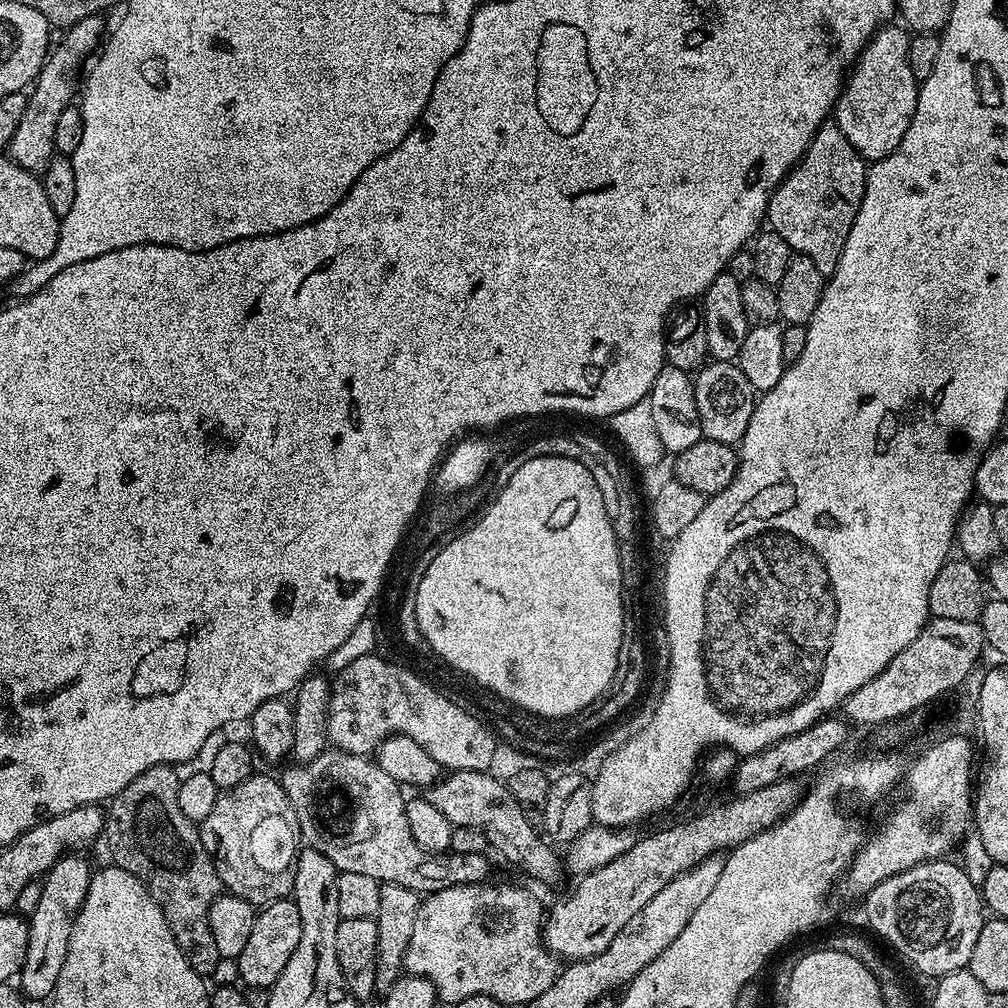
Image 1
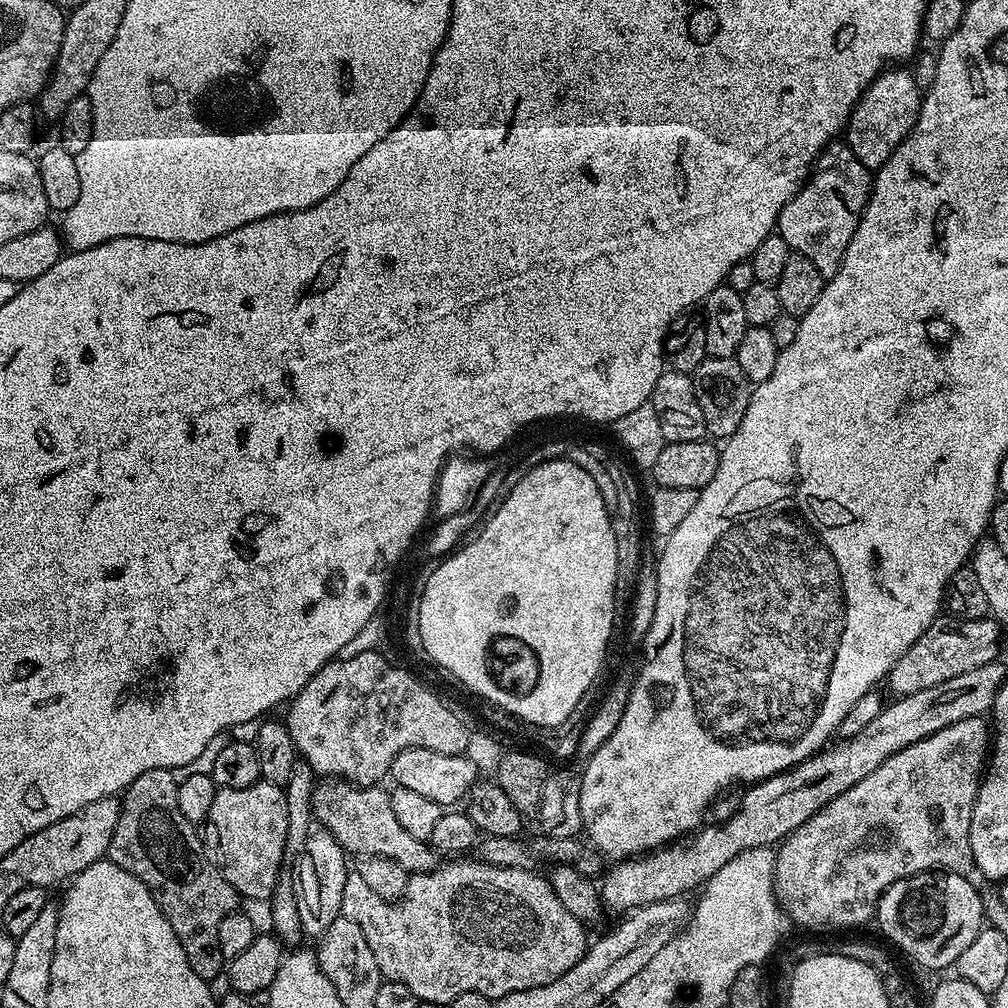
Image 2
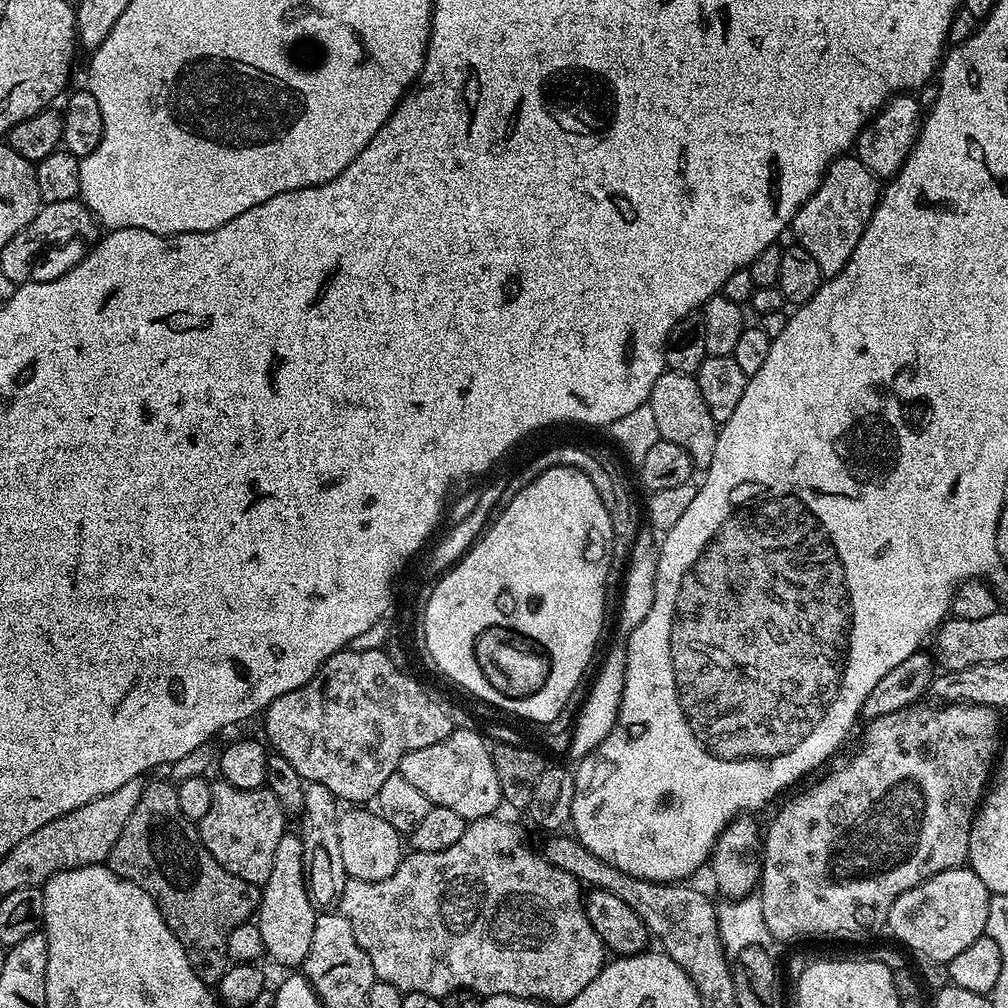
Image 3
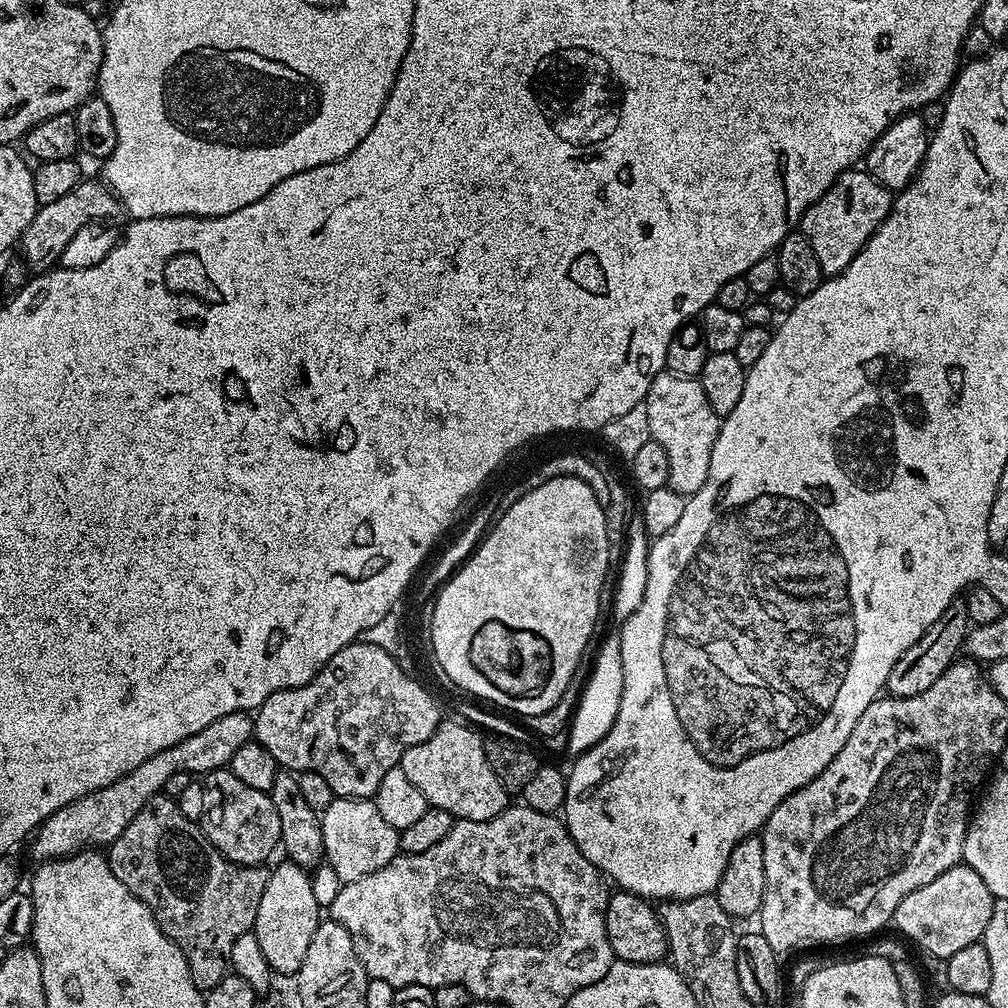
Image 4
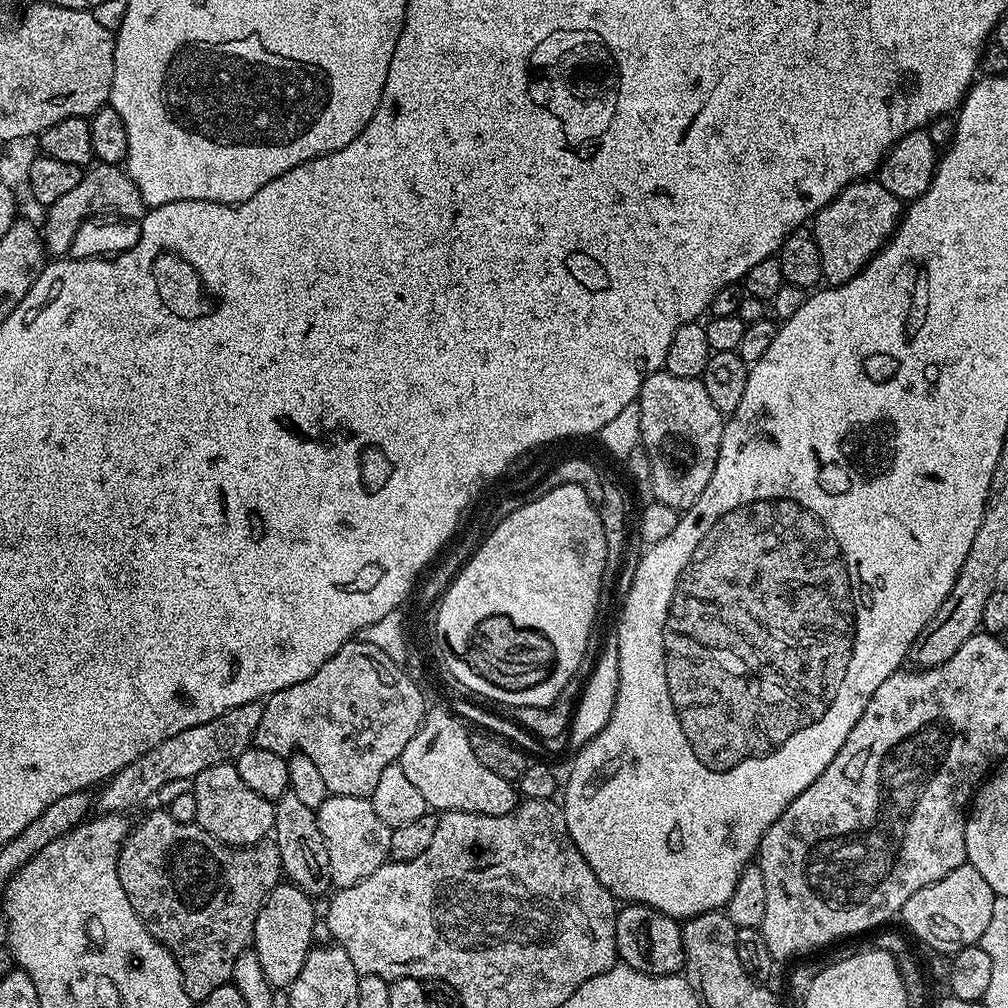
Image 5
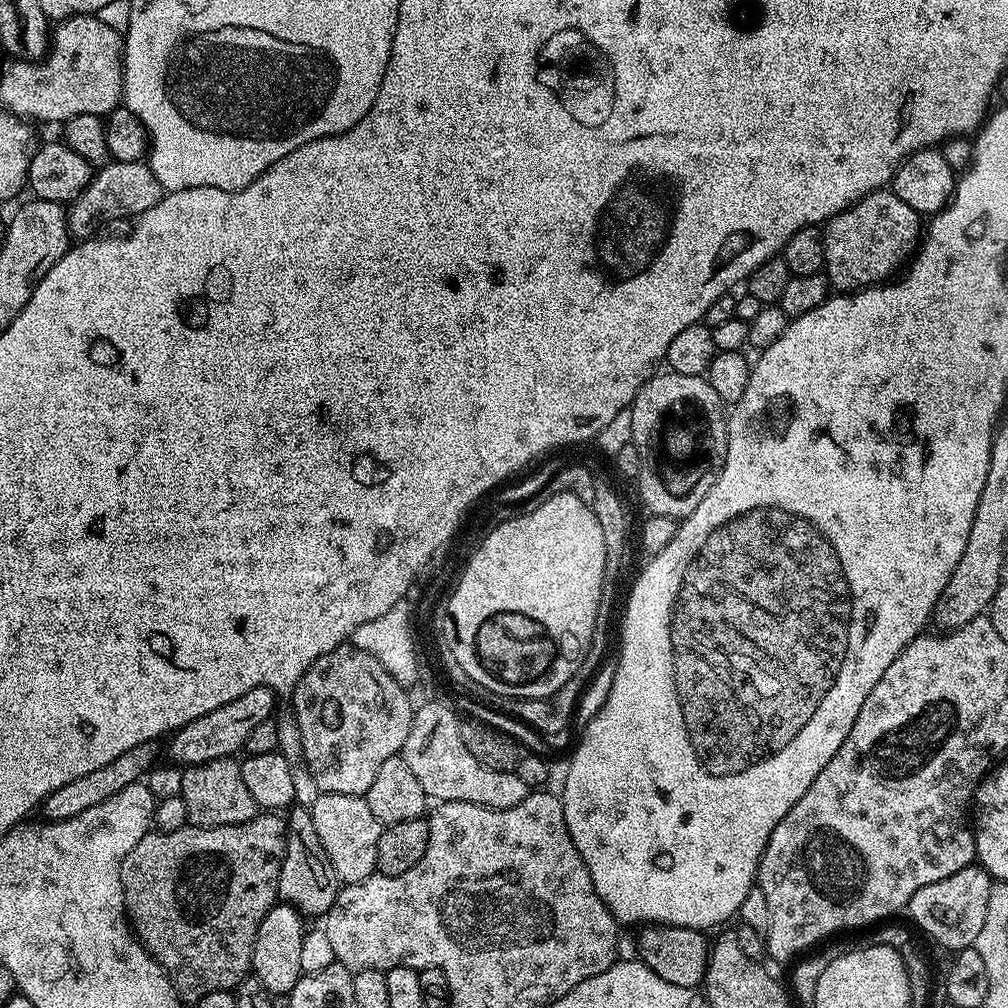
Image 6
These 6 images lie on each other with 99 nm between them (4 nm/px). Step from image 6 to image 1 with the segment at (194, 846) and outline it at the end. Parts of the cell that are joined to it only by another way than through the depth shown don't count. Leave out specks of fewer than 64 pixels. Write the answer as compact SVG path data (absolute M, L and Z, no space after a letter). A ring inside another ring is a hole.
M159 764L150 766L150 770L142 770L142 774L138 774L138 778L134 778L126 790L112 797L107 805L102 836L108 839L111 863L134 874L134 878L138 878L146 890L150 890L154 902L158 902L162 910L162 918L166 918L166 926L170 926L170 934L174 934L174 942L178 942L178 950L186 954L186 962L190 962L199 976L208 978L222 964L218 946L214 946L214 934L210 934L210 906L222 895L222 885L218 870L204 848L199 827L190 818L186 818L182 810L178 810L180 781L175 767L170 764Z

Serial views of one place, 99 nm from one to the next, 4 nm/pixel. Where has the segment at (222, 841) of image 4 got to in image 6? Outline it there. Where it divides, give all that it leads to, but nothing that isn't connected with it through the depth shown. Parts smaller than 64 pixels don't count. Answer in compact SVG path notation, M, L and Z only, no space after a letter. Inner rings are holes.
M223 756L214 762L185 767L183 773L182 790L179 795L186 802L189 825L198 828L217 828L245 824L258 815L254 797L242 782L239 759Z

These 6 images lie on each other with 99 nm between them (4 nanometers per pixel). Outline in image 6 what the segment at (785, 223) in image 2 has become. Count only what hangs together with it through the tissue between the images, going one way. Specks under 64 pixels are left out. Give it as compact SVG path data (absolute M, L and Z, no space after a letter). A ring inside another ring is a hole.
M881 190L866 194L856 204L851 204L846 210L839 212L823 225L822 231L824 233L823 275L837 293L851 294L862 288L885 283L905 267L906 261L915 253L922 239L922 217L920 213L910 210L910 206L906 206L906 202L898 198L898 194L890 190Z

